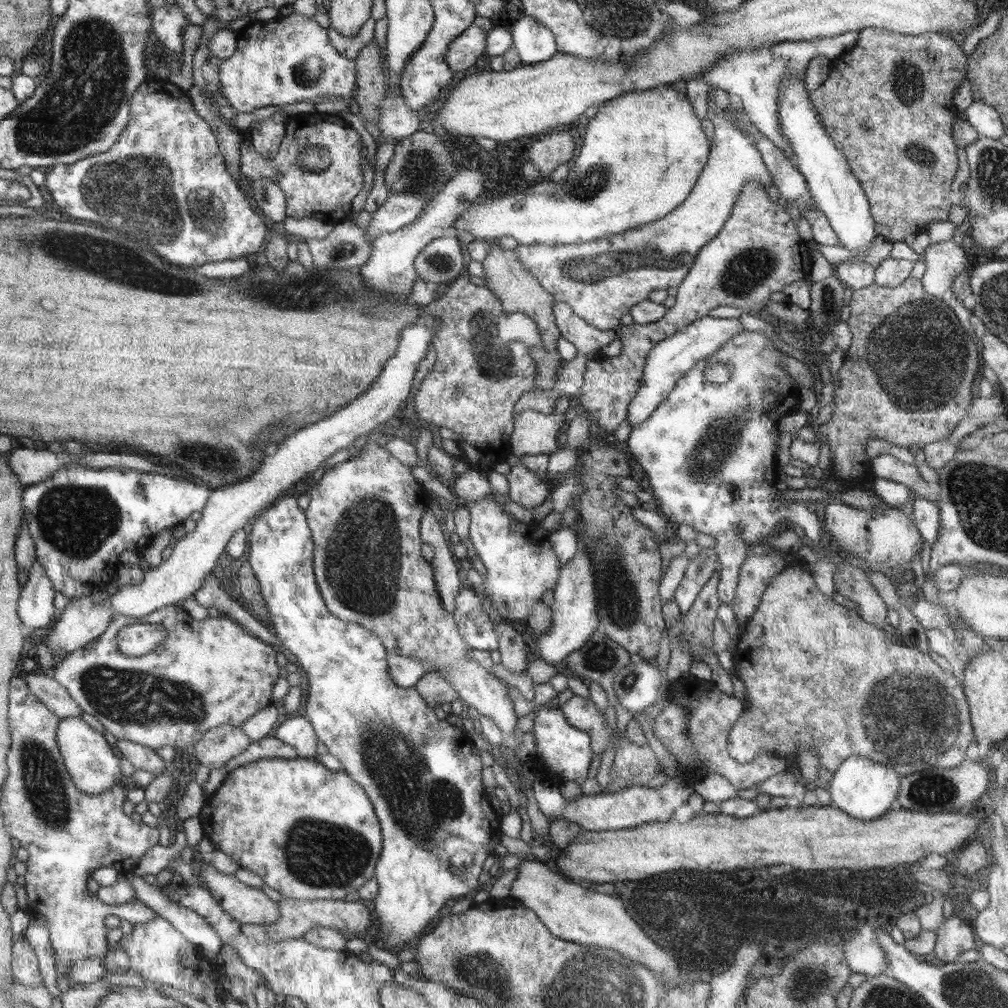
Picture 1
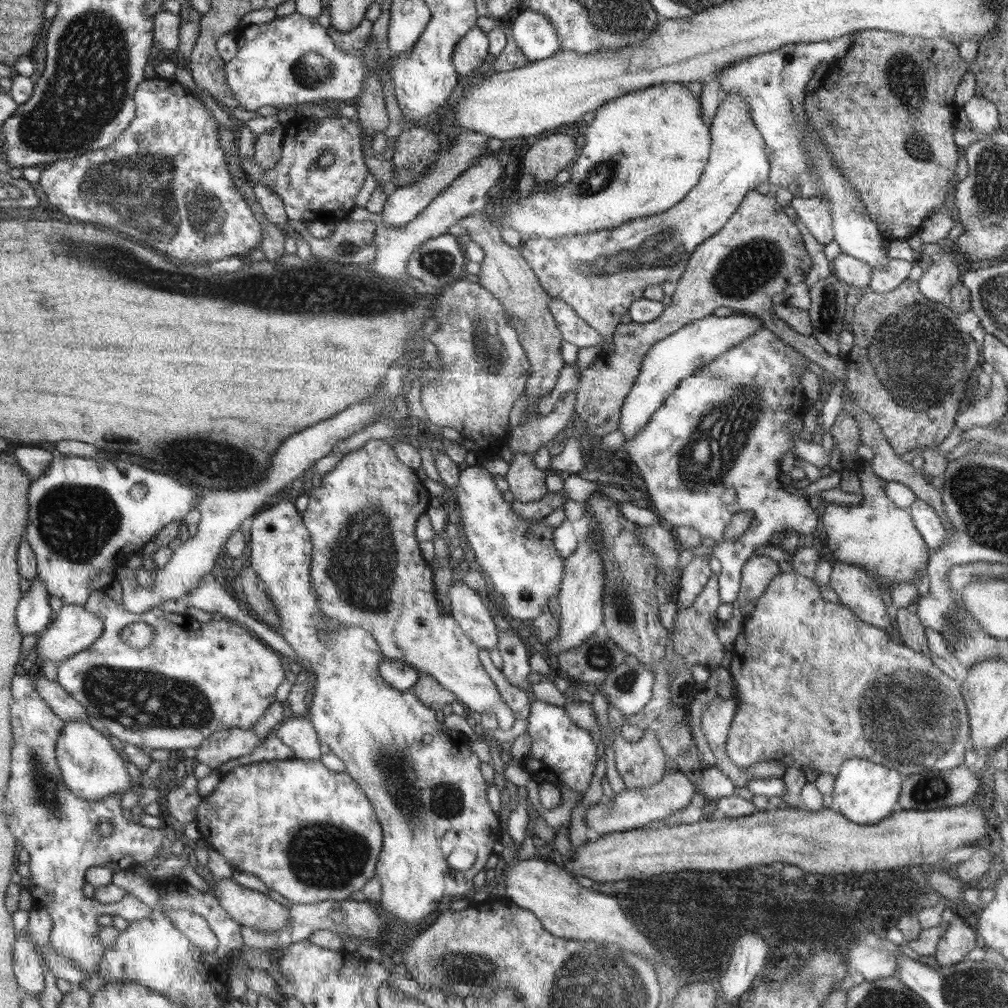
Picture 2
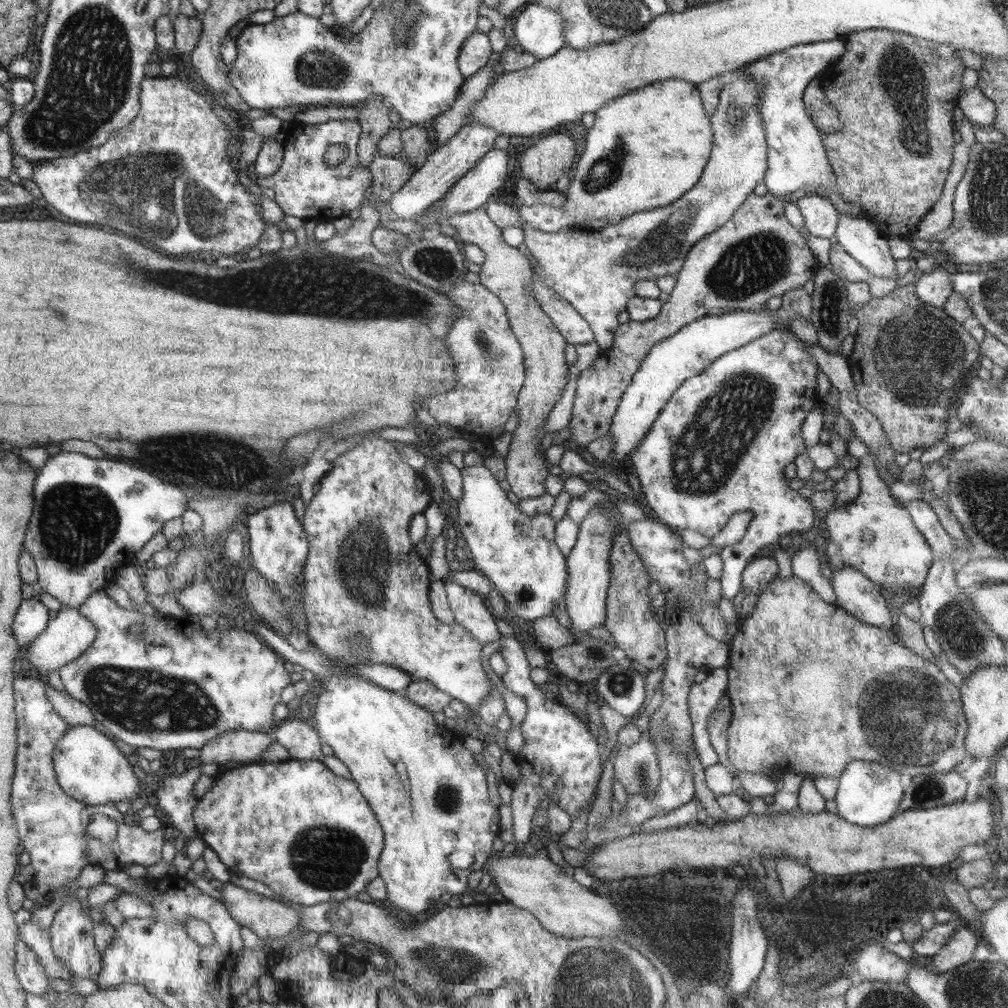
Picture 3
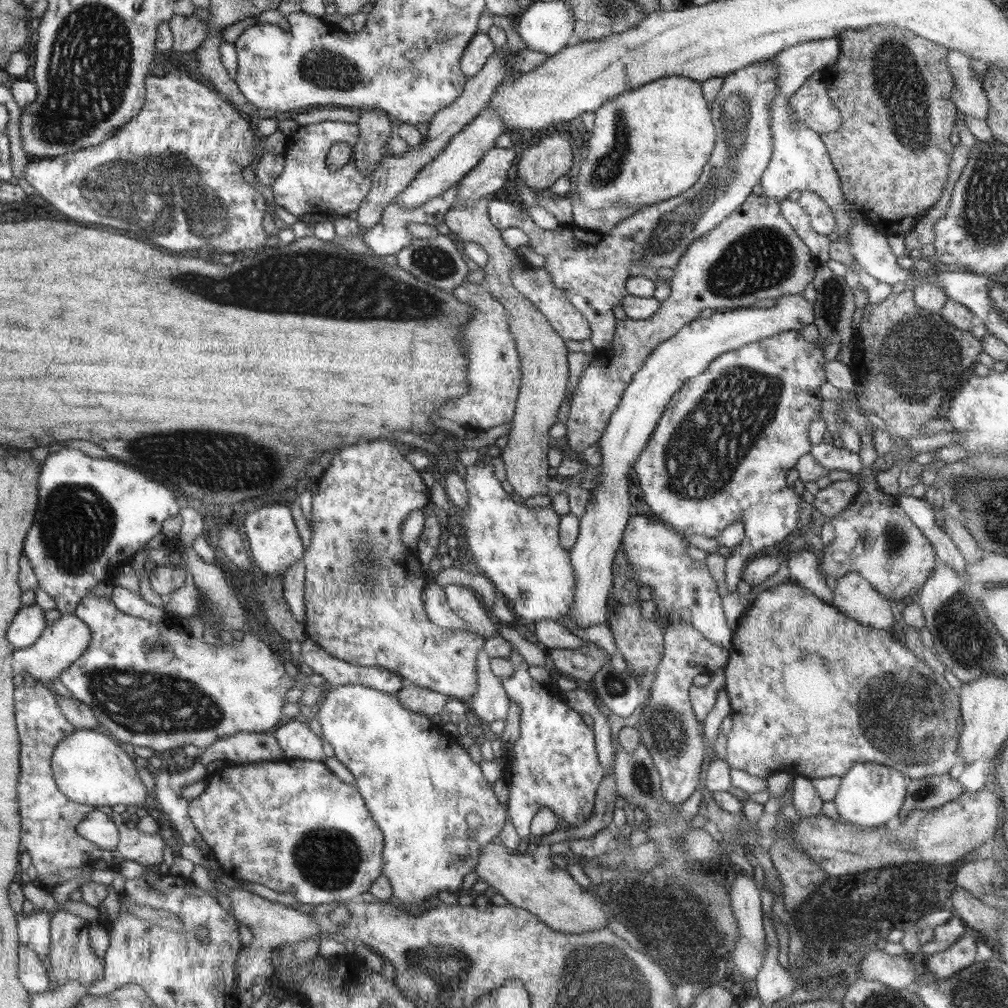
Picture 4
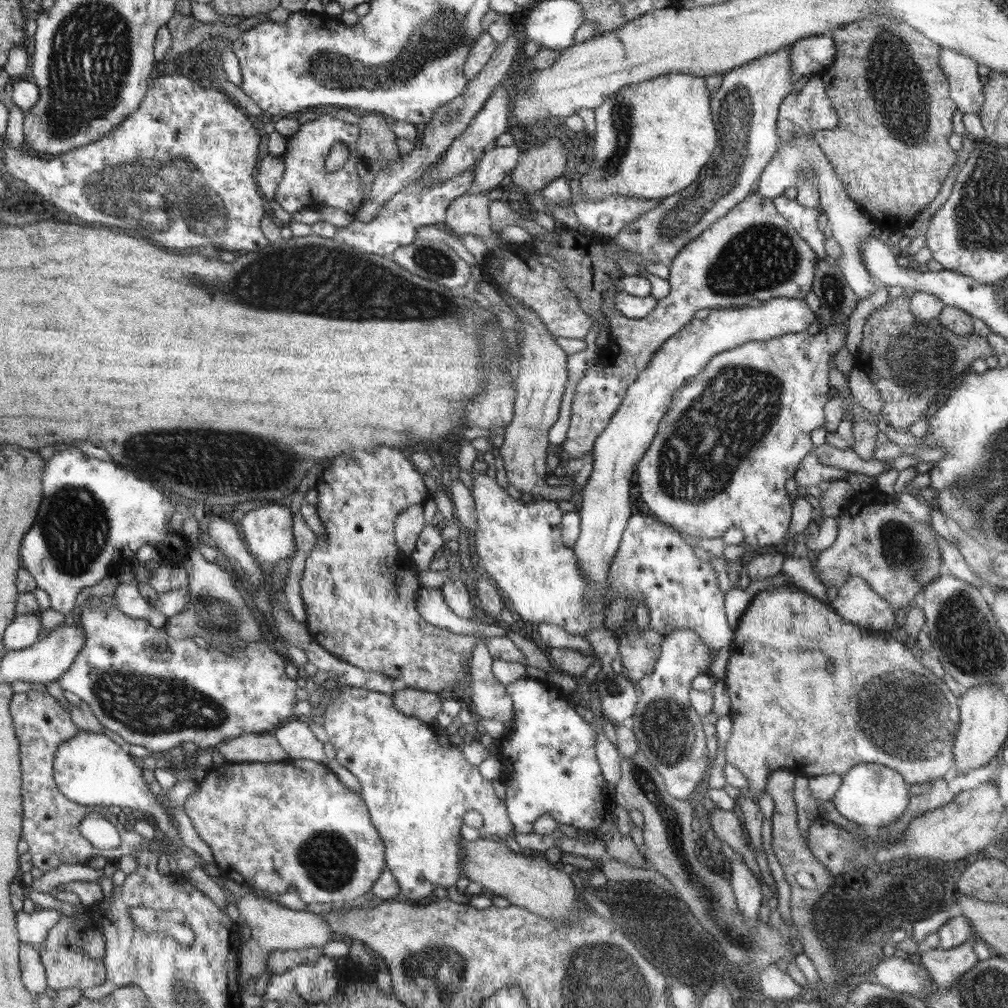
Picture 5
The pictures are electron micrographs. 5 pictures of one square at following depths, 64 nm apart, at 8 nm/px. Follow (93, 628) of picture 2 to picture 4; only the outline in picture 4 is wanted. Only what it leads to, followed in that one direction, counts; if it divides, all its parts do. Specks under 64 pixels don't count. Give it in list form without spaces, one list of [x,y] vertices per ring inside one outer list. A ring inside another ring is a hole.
[[[74,613],[56,614],[54,619],[52,621],[55,622],[47,626],[36,643],[25,649],[14,650],[14,654],[8,660],[10,677],[24,674],[28,680],[36,680],[49,685],[54,677],[60,676],[60,673],[68,669],[85,653],[90,645],[90,638],[93,638],[93,632],[90,631],[89,626]]]

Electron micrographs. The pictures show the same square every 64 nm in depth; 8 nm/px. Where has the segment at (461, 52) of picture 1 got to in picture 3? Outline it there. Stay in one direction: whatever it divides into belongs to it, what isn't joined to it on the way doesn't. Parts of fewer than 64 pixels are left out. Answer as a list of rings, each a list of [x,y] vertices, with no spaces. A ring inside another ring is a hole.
[[[474,30],[474,34],[466,40],[466,46],[461,48],[462,58],[458,58],[458,62],[462,62],[461,74],[466,74],[466,78],[479,73],[494,56],[489,36],[479,30]]]

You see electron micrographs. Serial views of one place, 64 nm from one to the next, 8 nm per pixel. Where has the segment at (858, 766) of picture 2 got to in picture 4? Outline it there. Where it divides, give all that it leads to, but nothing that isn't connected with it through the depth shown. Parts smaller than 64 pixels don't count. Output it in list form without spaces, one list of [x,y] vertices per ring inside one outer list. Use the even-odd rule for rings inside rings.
[[[859,762],[853,764],[849,773],[841,778],[839,791],[833,801],[842,820],[868,828],[868,826],[884,826],[898,812],[903,812],[906,796],[908,786],[901,771],[883,764]]]

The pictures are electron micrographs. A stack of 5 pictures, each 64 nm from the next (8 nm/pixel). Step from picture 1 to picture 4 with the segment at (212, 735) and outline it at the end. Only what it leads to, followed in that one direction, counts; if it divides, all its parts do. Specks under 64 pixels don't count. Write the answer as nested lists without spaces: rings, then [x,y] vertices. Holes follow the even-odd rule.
[[[238,732],[218,739],[200,754],[203,765],[223,760],[229,764],[281,760],[285,756],[272,732]]]

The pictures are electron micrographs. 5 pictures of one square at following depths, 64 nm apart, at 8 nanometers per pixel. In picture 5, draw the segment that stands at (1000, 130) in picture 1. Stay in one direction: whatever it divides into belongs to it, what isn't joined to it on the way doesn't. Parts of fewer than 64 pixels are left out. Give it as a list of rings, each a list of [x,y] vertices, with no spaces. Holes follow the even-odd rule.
[[[943,48],[938,59],[949,76],[949,94],[957,104],[957,109],[966,114],[980,114],[984,93],[977,62],[948,48]]]

